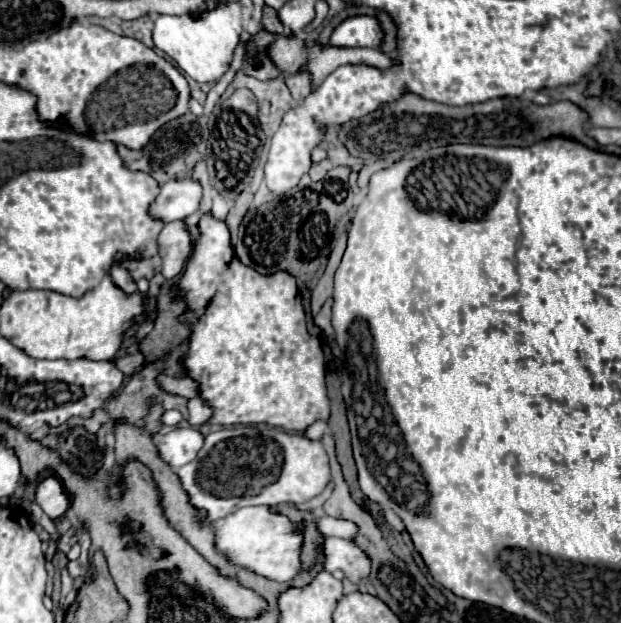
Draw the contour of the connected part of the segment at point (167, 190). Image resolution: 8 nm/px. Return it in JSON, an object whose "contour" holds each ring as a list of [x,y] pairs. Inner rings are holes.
{"contour":[[[192,179],[180,181],[180,183],[168,181],[166,185],[160,187],[160,193],[154,199],[154,203],[150,205],[148,213],[150,213],[150,217],[154,217],[162,223],[178,221],[178,219],[184,219],[198,211],[200,197],[202,197],[200,183],[196,183]]]}

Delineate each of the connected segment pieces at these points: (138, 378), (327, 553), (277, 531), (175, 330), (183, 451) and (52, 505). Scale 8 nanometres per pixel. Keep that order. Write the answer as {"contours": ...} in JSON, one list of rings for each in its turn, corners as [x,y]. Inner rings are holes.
{"contours":[[[[158,365],[146,367],[140,373],[136,373],[128,385],[124,387],[124,391],[112,399],[106,405],[106,413],[110,419],[118,419],[118,417],[126,417],[130,423],[144,427],[146,425],[146,417],[150,413],[150,403],[148,399],[156,401],[162,405],[162,409],[178,409],[186,419],[188,419],[188,411],[186,411],[186,399],[184,397],[174,397],[164,393],[158,383],[156,383],[156,375],[160,373]]],[[[326,537],[324,539],[324,569],[326,571],[336,571],[342,569],[346,579],[352,581],[354,585],[360,585],[364,579],[370,575],[370,557],[366,557],[366,551],[360,549],[360,545],[354,545],[354,541],[346,539],[336,539],[336,537]]],[[[244,507],[236,513],[214,523],[214,545],[230,565],[252,571],[260,577],[286,583],[292,581],[300,571],[300,549],[304,541],[304,529],[300,523],[290,521],[286,515],[270,511],[270,507]]],[[[166,279],[160,287],[156,299],[156,319],[154,329],[140,341],[140,353],[146,365],[160,361],[164,355],[172,353],[190,335],[190,327],[178,321],[178,315],[186,309],[182,301],[172,301],[172,295],[180,295],[170,289],[172,283]]],[[[188,423],[174,427],[172,431],[160,435],[160,439],[156,441],[160,459],[174,469],[190,463],[202,449],[202,445],[204,445],[204,435],[200,433],[198,427],[192,427]]],[[[46,475],[36,481],[36,503],[48,517],[60,519],[70,505],[70,495],[56,475]]]]}

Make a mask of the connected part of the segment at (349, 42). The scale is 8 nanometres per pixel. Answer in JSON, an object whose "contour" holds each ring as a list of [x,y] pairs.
{"contour":[[[350,17],[342,21],[332,37],[330,45],[334,47],[378,47],[382,43],[382,29],[374,17]]]}

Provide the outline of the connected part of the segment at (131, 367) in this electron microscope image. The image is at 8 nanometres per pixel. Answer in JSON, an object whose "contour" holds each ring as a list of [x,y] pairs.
{"contour":[[[138,353],[136,355],[126,355],[126,357],[114,357],[112,361],[114,361],[114,365],[118,365],[118,369],[122,369],[122,373],[128,373],[128,375],[140,371],[142,365],[144,365],[142,355],[138,355]]]}

